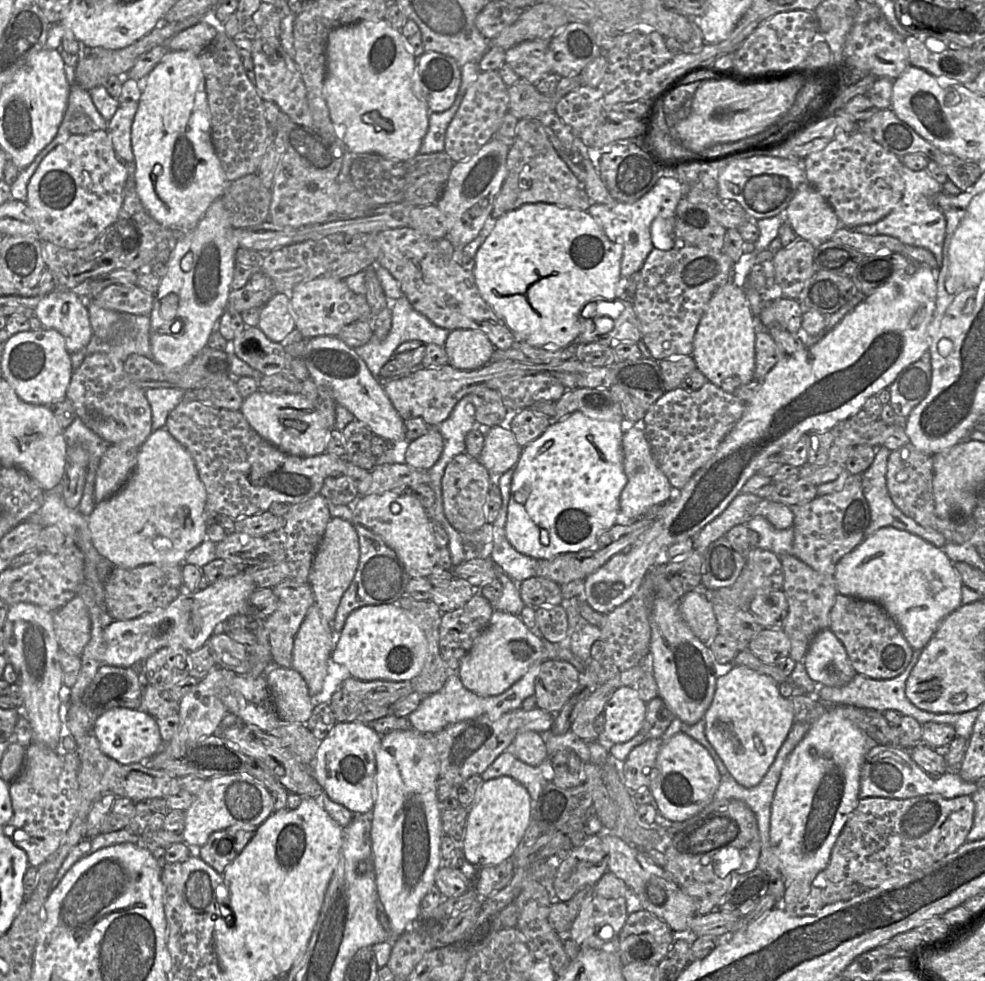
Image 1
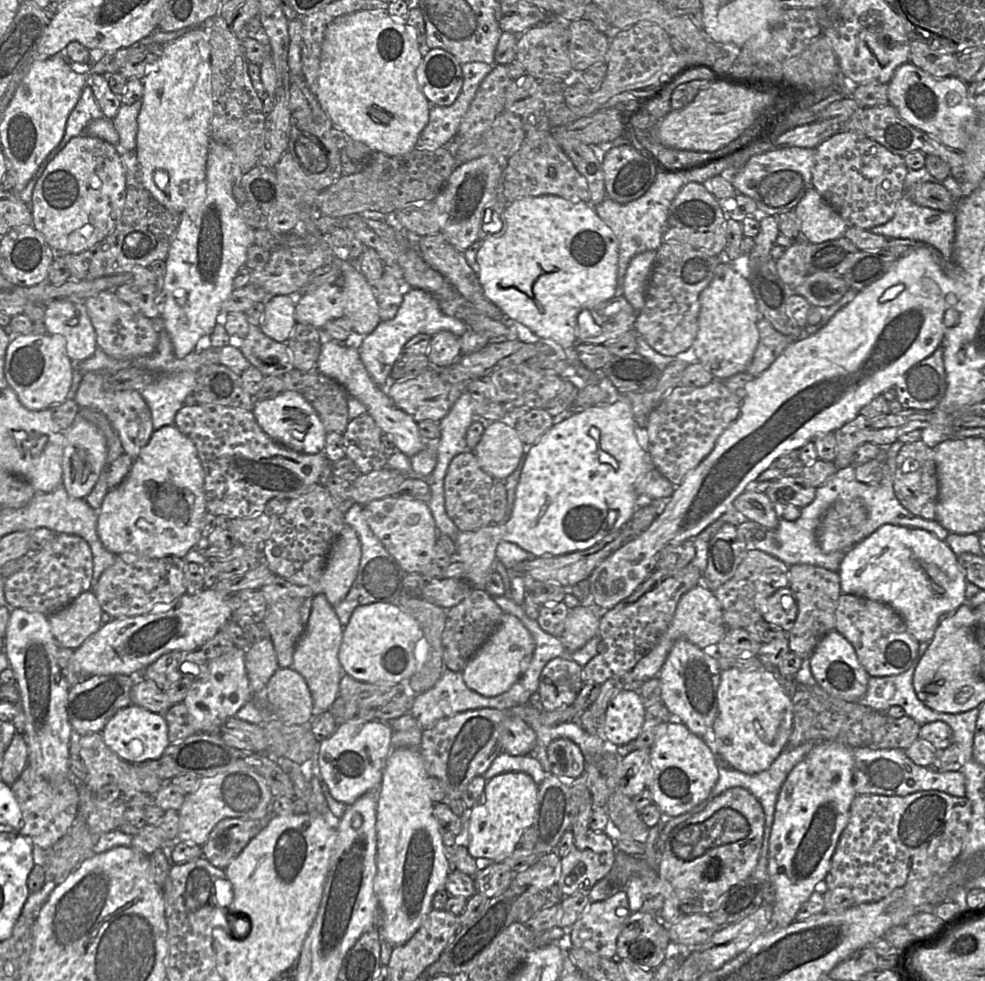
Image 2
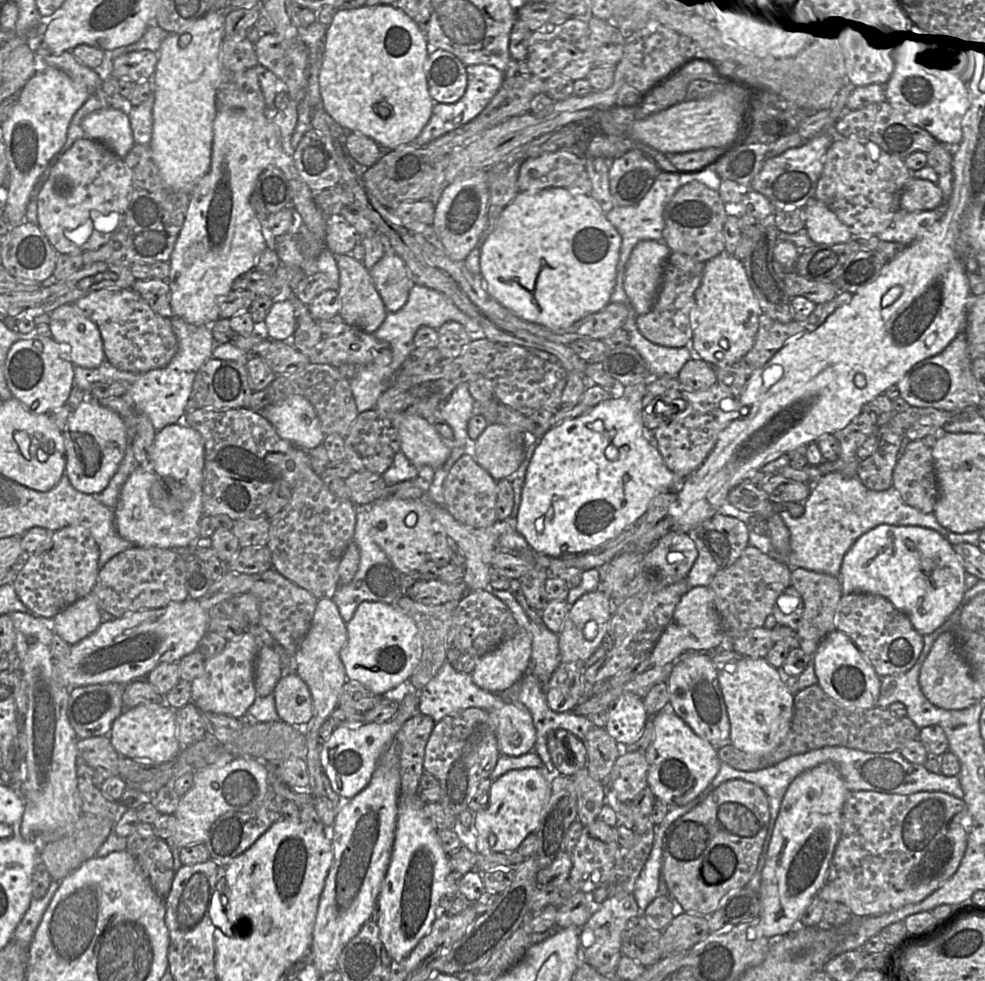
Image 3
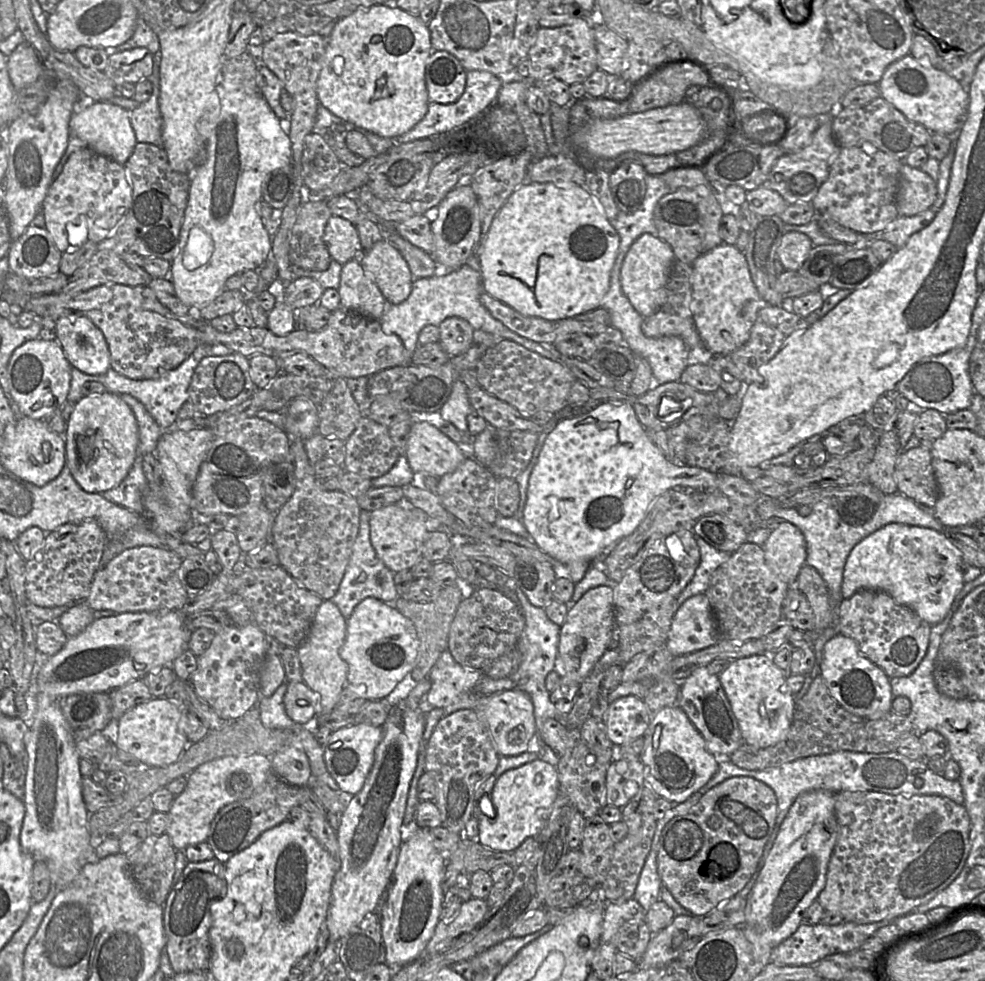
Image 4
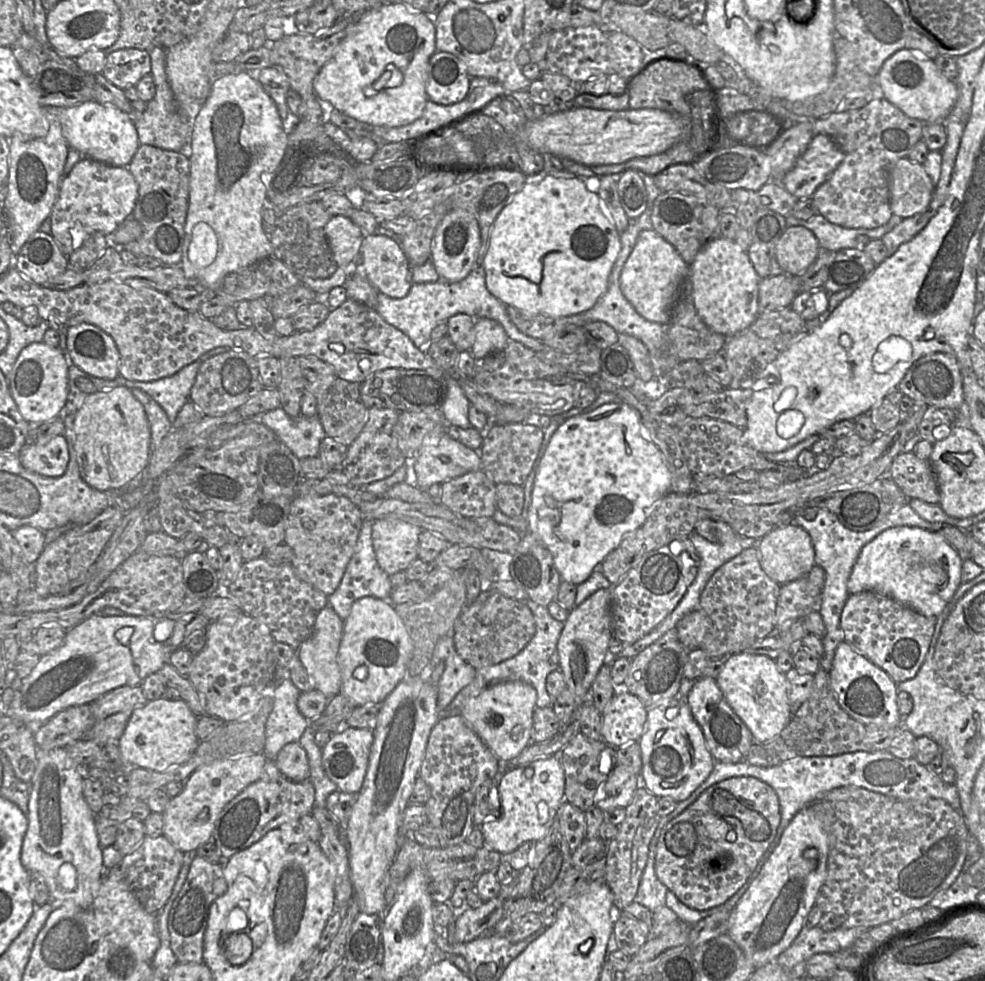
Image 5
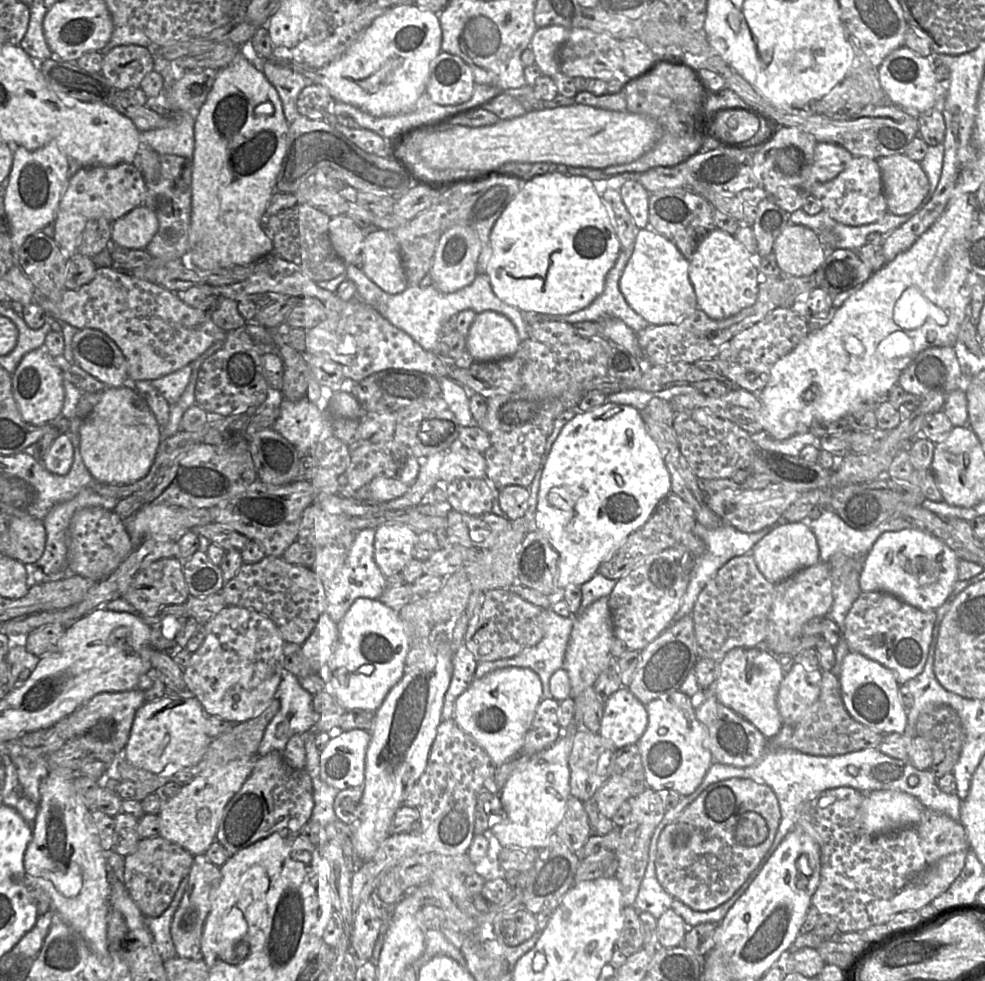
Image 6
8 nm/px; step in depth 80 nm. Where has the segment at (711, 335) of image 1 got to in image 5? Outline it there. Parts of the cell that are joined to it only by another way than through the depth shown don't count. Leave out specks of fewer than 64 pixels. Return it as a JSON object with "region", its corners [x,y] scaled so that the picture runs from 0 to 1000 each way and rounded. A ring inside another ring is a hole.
{"region":[[[731,241],[709,257],[701,270],[698,288],[703,309],[711,324],[721,335],[740,345],[769,325],[773,285],[758,257],[746,245]]]}

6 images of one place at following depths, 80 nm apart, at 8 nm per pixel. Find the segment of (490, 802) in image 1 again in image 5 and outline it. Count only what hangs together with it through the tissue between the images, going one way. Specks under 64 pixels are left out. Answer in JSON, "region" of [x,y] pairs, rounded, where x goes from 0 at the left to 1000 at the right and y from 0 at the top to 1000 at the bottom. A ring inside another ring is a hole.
{"region":[[[562,771],[514,786],[505,800],[508,833],[495,832],[488,841],[491,863],[514,871],[533,858],[552,854],[573,818],[573,803],[573,786],[569,775]]]}

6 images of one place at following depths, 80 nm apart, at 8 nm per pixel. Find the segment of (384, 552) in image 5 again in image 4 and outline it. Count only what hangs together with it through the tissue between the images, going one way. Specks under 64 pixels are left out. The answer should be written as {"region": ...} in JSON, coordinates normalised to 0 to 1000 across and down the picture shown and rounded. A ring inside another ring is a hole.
{"region":[[[414,511],[403,512],[376,523],[376,550],[383,567],[399,583],[417,580],[429,569],[434,530],[429,520]]]}

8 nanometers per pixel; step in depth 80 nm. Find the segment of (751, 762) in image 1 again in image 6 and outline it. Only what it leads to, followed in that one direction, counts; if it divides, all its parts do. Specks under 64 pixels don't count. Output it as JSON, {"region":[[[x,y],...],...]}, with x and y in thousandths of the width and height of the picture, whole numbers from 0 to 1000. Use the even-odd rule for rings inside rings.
{"region":[[[776,659],[747,660],[730,674],[730,686],[723,704],[729,715],[763,737],[780,754],[794,742],[789,707],[796,685],[788,668]]]}

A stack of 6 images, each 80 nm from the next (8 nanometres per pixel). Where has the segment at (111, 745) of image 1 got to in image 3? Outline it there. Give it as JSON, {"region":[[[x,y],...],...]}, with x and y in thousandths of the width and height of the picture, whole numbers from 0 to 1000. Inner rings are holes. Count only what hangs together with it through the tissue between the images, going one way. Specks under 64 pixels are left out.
{"region":[[[169,717],[127,723],[116,734],[110,751],[122,771],[159,779],[177,775],[186,762],[179,750],[178,724]]]}

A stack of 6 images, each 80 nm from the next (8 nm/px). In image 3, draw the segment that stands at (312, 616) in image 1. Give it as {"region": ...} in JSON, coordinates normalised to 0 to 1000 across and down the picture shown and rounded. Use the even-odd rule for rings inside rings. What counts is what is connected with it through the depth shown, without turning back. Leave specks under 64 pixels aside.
{"region":[[[323,611],[315,641],[307,652],[298,670],[302,687],[312,697],[318,714],[318,729],[312,739],[298,739],[311,750],[311,777],[315,791],[314,803],[319,811],[332,811],[327,794],[330,790],[325,776],[327,758],[324,756],[324,743],[343,720],[343,713],[352,693],[345,664],[352,654],[351,634],[347,631],[342,617],[337,611]]]}

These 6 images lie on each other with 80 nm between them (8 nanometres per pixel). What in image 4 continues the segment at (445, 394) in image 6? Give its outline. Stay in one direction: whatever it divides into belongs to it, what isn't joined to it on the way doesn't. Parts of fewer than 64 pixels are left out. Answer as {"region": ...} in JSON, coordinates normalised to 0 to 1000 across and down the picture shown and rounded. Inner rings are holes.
{"region":[[[466,385],[459,393],[458,401],[442,425],[447,430],[456,430],[466,439],[475,441],[474,424],[479,419],[475,397]]]}

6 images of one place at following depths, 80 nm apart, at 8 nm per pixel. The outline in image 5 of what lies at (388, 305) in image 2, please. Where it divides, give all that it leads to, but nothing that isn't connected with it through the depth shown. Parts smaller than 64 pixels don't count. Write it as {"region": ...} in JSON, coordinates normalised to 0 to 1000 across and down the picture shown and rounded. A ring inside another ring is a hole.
{"region":[[[381,238],[366,250],[369,276],[375,287],[391,301],[410,304],[418,292],[417,271],[404,245]]]}

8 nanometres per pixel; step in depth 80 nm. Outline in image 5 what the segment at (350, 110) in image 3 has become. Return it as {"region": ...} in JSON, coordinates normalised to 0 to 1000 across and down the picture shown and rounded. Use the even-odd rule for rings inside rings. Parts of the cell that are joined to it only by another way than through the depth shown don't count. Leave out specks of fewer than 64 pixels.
{"region":[[[407,1],[372,10],[353,28],[339,56],[323,73],[319,82],[319,94],[333,110],[341,111],[376,128],[414,127],[428,117],[435,103],[434,68],[438,57],[443,53],[442,40],[440,16],[419,11]]]}

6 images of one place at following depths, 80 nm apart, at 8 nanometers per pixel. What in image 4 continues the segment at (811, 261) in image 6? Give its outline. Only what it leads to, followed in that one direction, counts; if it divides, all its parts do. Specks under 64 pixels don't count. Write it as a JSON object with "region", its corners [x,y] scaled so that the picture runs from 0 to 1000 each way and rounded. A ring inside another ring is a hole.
{"region":[[[812,236],[795,240],[789,254],[789,261],[798,276],[811,276],[822,260],[826,250],[823,244]]]}

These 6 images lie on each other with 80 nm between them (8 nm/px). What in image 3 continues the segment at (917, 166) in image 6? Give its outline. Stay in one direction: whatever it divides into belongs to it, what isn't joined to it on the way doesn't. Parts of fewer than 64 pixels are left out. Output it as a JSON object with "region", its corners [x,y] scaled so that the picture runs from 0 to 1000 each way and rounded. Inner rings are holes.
{"region":[[[925,180],[916,195],[914,211],[922,216],[936,216],[957,207],[957,197],[951,187]]]}

